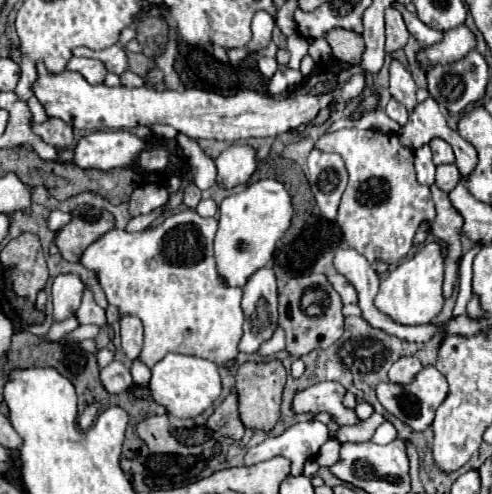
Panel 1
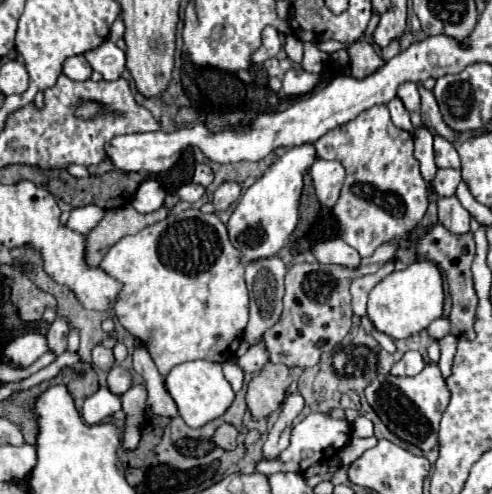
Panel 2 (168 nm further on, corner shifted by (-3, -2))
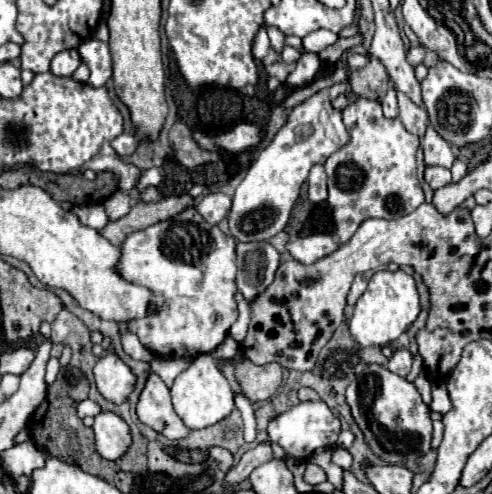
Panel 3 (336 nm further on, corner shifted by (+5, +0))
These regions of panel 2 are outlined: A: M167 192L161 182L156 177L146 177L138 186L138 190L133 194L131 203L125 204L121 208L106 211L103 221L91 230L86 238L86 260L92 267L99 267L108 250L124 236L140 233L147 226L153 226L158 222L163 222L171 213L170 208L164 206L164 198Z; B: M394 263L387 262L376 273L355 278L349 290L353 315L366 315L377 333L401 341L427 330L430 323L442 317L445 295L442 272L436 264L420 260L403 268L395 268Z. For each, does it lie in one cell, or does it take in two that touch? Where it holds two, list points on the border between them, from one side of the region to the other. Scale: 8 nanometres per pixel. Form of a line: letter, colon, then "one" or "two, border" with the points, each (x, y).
A: two, border (130, 205), (142, 213), (152, 211), (163, 205)
B: two, border (395, 269), (384, 276), (369, 291), (366, 301), (366, 314)

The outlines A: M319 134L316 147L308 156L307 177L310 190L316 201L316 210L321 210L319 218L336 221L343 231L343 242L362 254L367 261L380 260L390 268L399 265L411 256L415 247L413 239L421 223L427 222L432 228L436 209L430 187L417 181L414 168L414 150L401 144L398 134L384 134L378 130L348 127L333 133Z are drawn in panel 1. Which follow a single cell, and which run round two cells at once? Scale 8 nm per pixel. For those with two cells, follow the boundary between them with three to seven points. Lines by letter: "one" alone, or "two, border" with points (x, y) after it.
A: two, border (315, 147), (337, 153), (347, 173), (347, 183), (340, 198), (336, 220)

